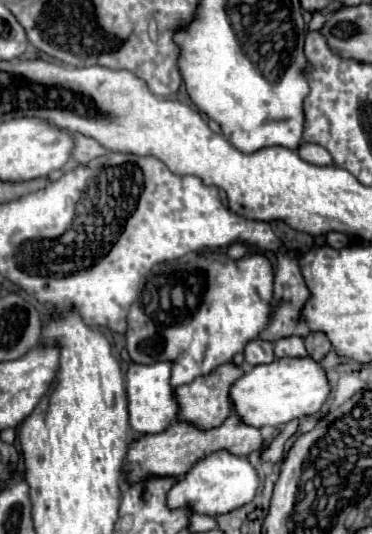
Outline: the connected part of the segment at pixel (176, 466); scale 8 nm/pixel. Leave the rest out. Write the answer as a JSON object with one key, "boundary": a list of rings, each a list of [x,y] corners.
{"boundary":[[[236,415],[228,417],[220,427],[210,431],[198,431],[194,425],[174,421],[174,425],[170,425],[170,429],[164,429],[162,433],[142,435],[128,443],[124,475],[130,483],[136,483],[140,481],[140,467],[142,467],[142,481],[144,481],[144,475],[146,477],[182,477],[198,459],[204,459],[218,449],[230,449],[230,453],[238,453],[240,457],[246,457],[248,453],[260,449],[260,445],[262,445],[260,431],[256,427],[244,425]]]}

